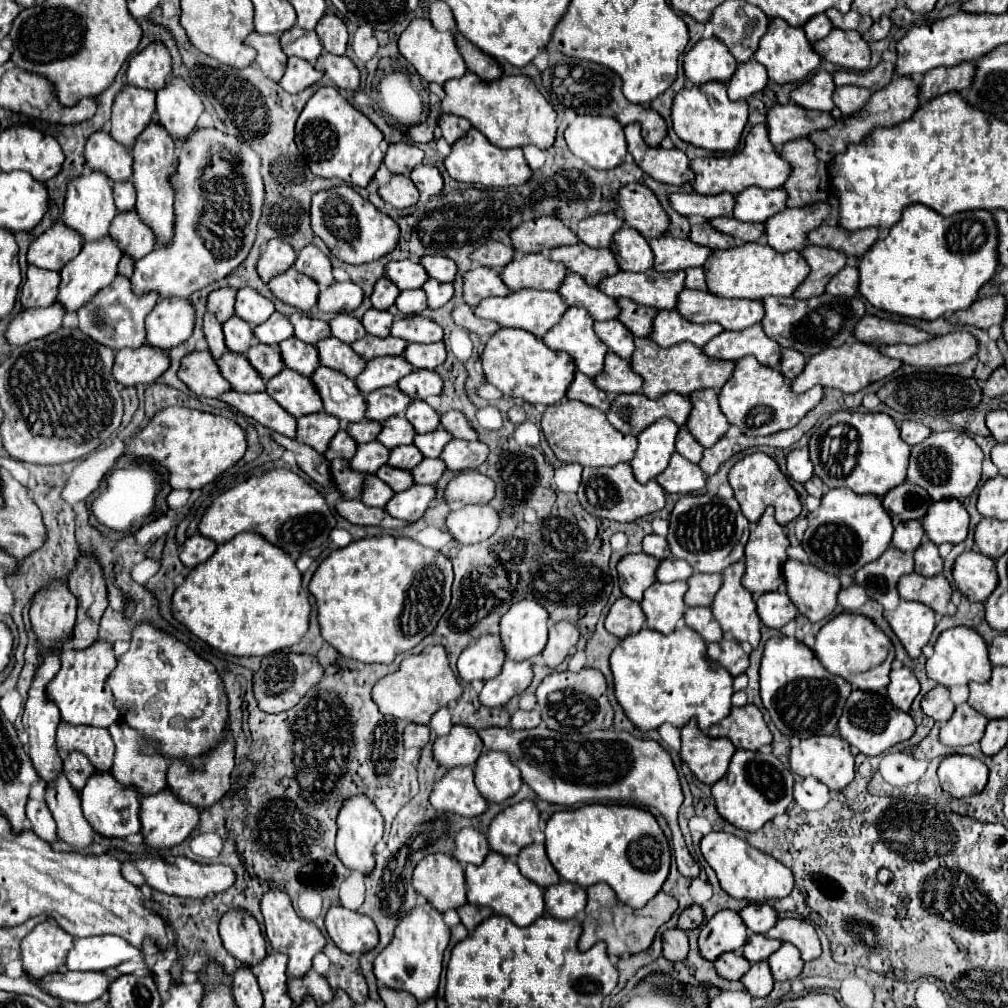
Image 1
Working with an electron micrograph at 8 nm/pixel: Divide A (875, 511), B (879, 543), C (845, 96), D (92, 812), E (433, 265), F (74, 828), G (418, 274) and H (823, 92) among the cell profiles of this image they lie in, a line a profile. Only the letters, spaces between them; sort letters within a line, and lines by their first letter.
A B
C
D
E
F
G
H

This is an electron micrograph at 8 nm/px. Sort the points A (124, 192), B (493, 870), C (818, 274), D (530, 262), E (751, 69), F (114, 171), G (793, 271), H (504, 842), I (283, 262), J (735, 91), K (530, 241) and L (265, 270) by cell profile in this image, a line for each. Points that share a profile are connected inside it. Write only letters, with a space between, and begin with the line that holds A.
A
B
C
D
E J
F
G
H
I L
K

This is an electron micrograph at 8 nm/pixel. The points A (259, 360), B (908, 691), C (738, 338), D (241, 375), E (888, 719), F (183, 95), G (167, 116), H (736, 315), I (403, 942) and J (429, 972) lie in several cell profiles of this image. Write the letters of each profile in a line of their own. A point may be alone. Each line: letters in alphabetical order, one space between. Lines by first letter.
A
B
C
D
E
F G
H
I J

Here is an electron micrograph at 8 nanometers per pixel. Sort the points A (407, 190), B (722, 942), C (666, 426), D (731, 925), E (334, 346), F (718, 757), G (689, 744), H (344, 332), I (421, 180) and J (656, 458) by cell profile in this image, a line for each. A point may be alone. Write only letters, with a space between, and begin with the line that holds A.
A
B D
C J
E
F G
H
I

